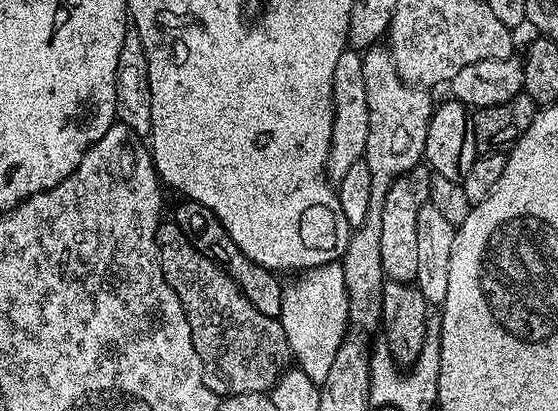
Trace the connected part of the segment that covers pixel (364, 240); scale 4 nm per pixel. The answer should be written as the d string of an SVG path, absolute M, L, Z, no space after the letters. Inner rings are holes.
M376 43L362 54L361 75L365 75L365 103L369 113L369 139L365 143L365 160L373 179L373 195L369 195L369 215L352 232L349 247L341 264L347 288L347 315L352 326L380 324L381 299L385 274L381 263L381 207L389 187L405 171L424 160L425 135L433 100L426 88L410 85L399 78L386 44Z

